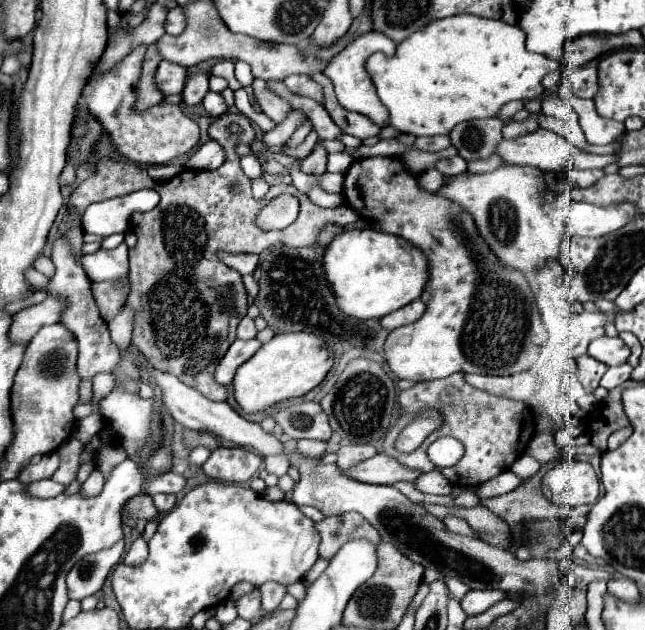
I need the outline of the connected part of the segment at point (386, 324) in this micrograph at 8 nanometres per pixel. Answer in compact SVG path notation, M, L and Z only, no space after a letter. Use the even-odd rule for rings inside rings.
M413 300L413 302L407 304L405 308L399 308L399 310L391 312L391 314L383 316L383 318L381 318L381 324L383 324L383 328L387 328L387 330L395 330L395 328L399 328L399 326L405 326L405 324L411 324L411 322L419 320L419 318L423 316L423 312L425 312L423 300Z

